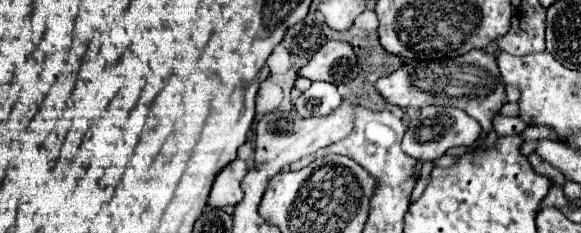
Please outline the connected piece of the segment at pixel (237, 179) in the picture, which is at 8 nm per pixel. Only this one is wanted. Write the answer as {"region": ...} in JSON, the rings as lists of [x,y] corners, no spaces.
{"region":[[[236,159],[234,163],[226,165],[214,179],[212,191],[210,191],[210,207],[226,207],[226,205],[236,205],[244,199],[244,191],[240,187],[242,179],[248,173],[248,165],[242,159]]]}

